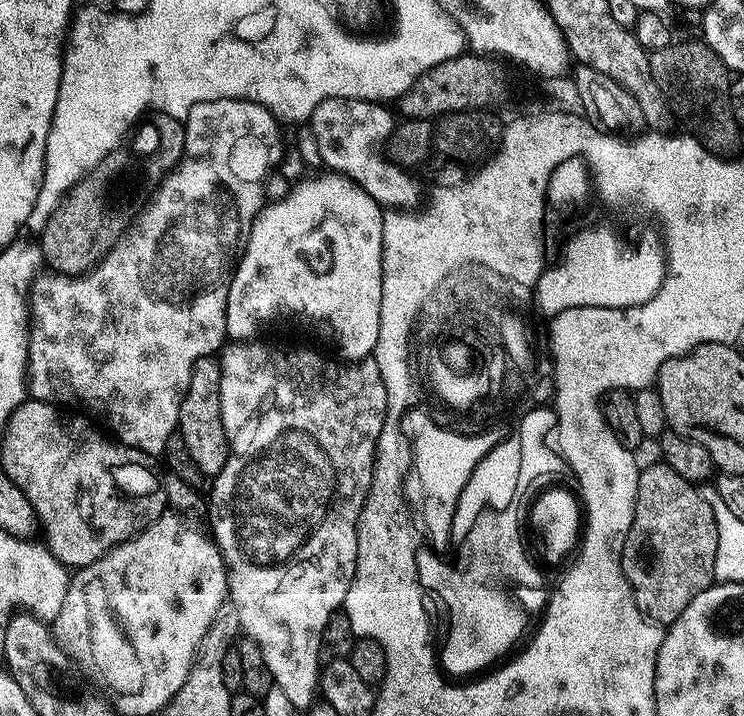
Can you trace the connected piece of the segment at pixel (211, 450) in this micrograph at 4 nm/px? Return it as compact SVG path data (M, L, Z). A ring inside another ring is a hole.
M203 356L194 362L190 386L180 403L178 435L186 442L186 450L190 450L190 458L194 458L201 477L214 478L226 466L229 451L220 409L220 365L212 356Z

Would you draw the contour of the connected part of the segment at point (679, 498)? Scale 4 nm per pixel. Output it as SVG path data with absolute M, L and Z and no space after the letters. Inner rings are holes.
M663 462L652 464L649 468L641 467L636 478L636 509L628 526L628 534L622 540L623 550L620 555L620 565L624 571L624 577L628 579L628 585L632 587L632 593L641 612L654 624L667 626L673 624L714 582L715 566L714 558L718 552L718 526L715 524L715 516L712 508L704 501L701 489L682 478Z

